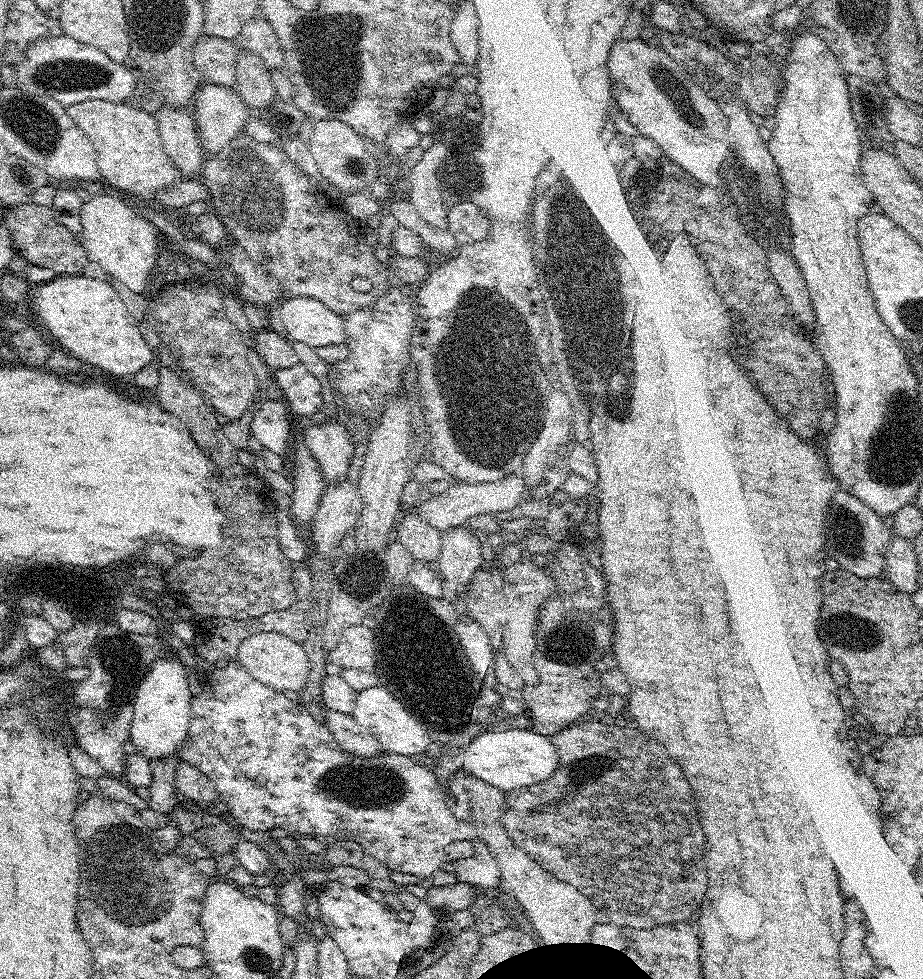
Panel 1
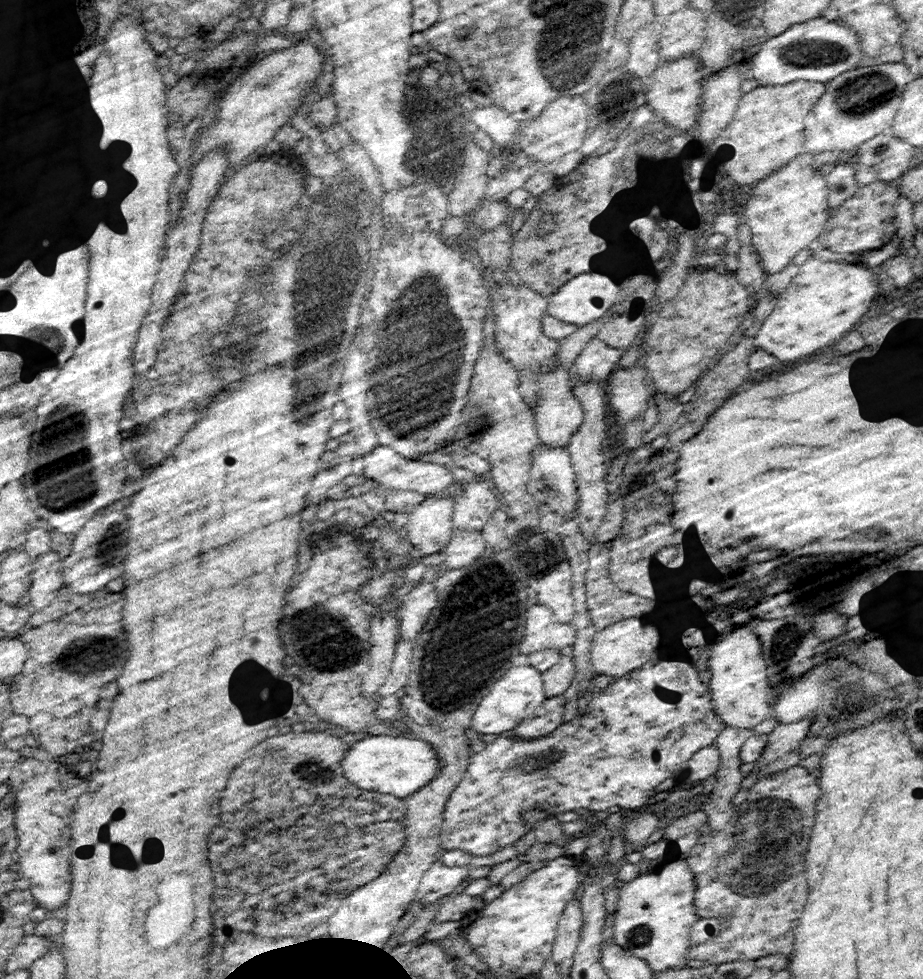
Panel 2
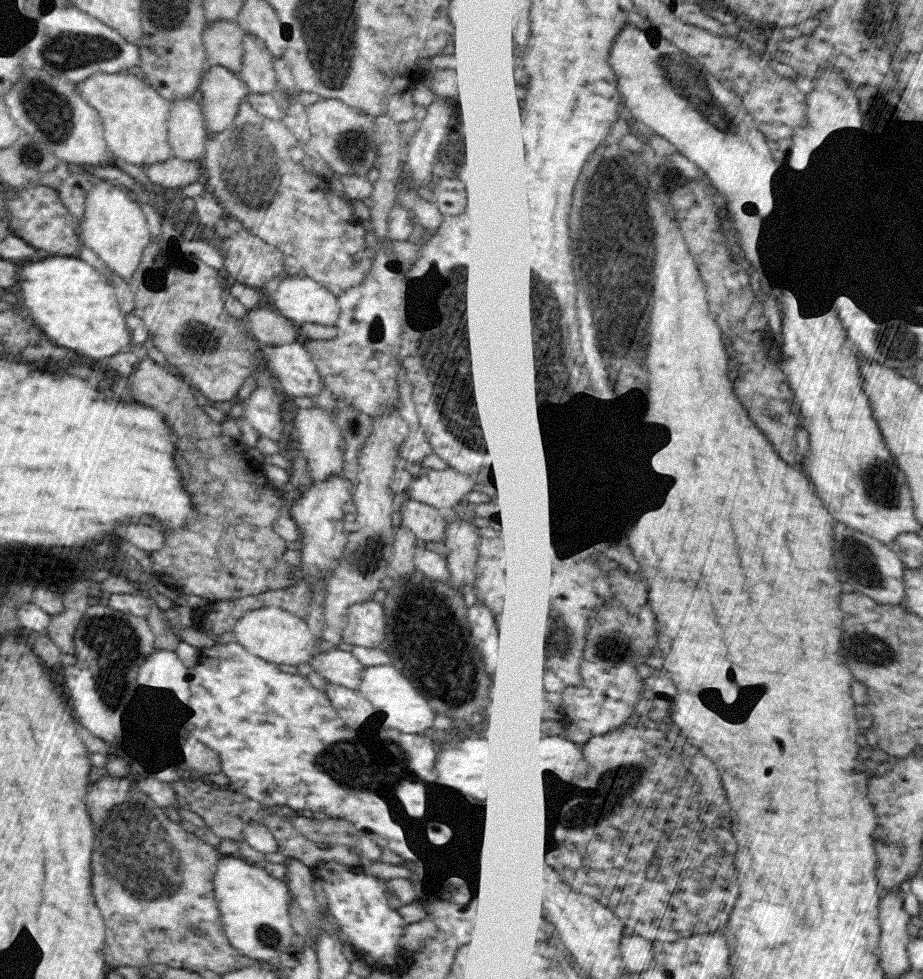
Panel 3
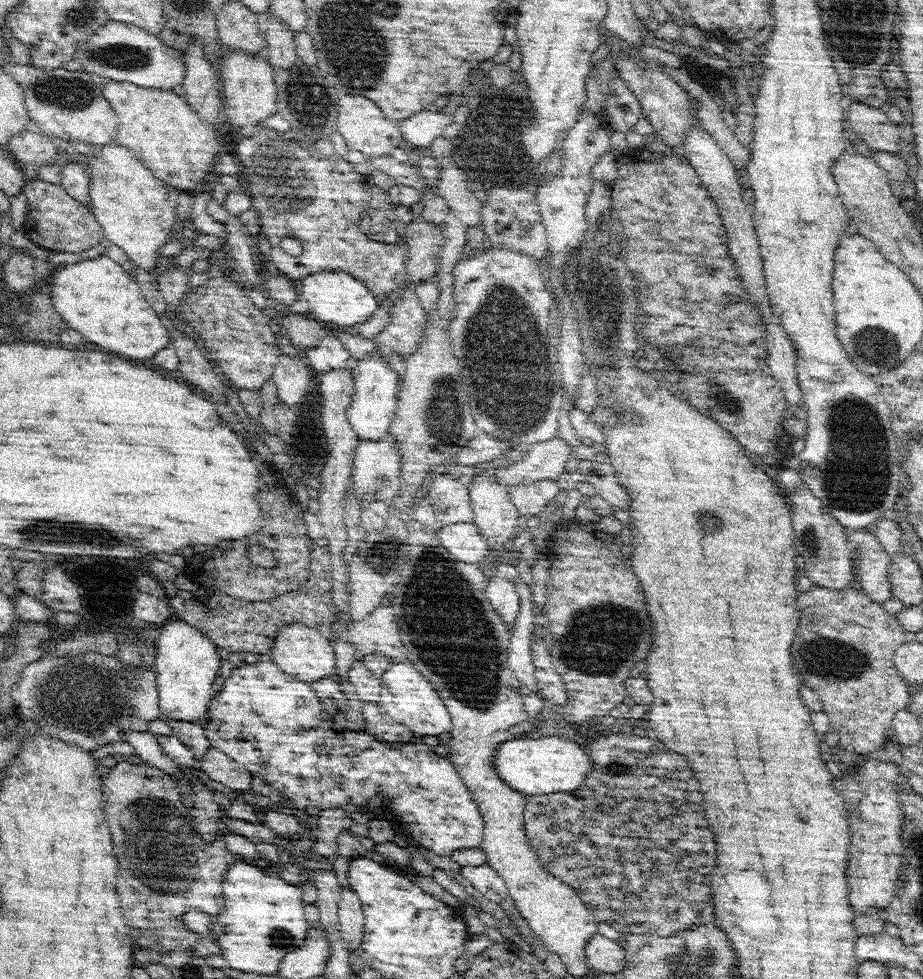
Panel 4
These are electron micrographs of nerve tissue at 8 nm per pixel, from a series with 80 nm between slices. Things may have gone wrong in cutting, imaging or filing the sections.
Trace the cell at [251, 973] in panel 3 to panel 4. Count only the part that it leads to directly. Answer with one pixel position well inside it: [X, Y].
[303, 966]

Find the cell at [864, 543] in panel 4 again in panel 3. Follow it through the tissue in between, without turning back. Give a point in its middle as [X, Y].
[922, 600]

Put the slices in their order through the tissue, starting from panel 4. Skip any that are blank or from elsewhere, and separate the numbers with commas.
4, 2, 1, 3

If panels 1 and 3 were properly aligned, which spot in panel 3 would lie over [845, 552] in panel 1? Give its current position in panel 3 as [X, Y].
[856, 574]

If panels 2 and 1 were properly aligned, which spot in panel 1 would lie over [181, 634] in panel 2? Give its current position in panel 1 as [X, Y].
[726, 628]

